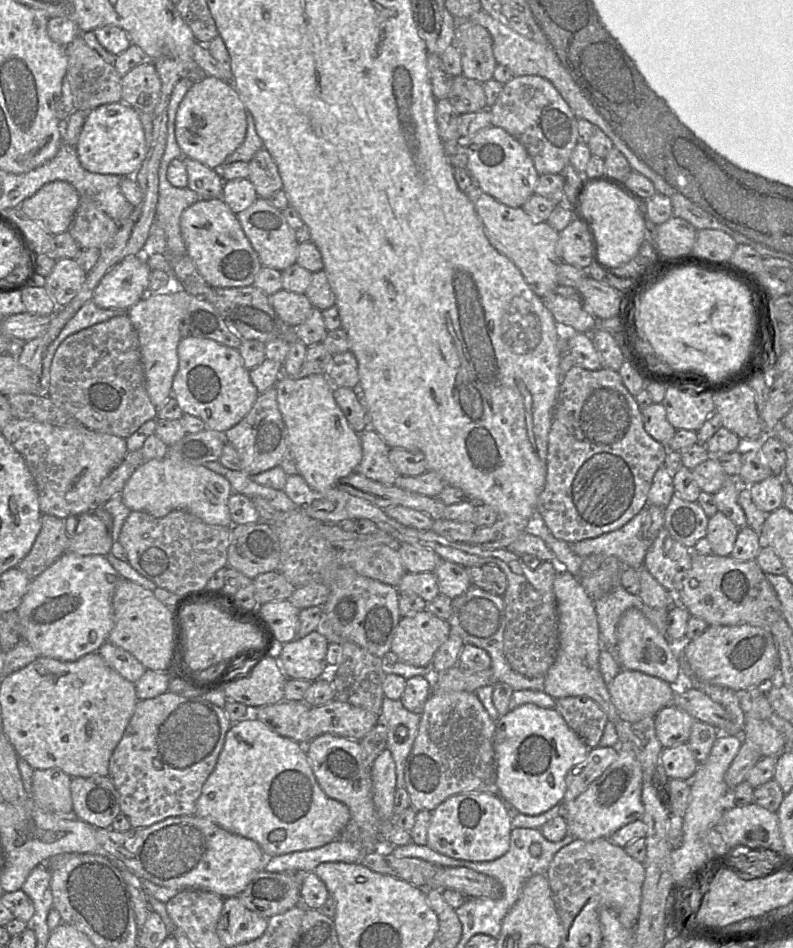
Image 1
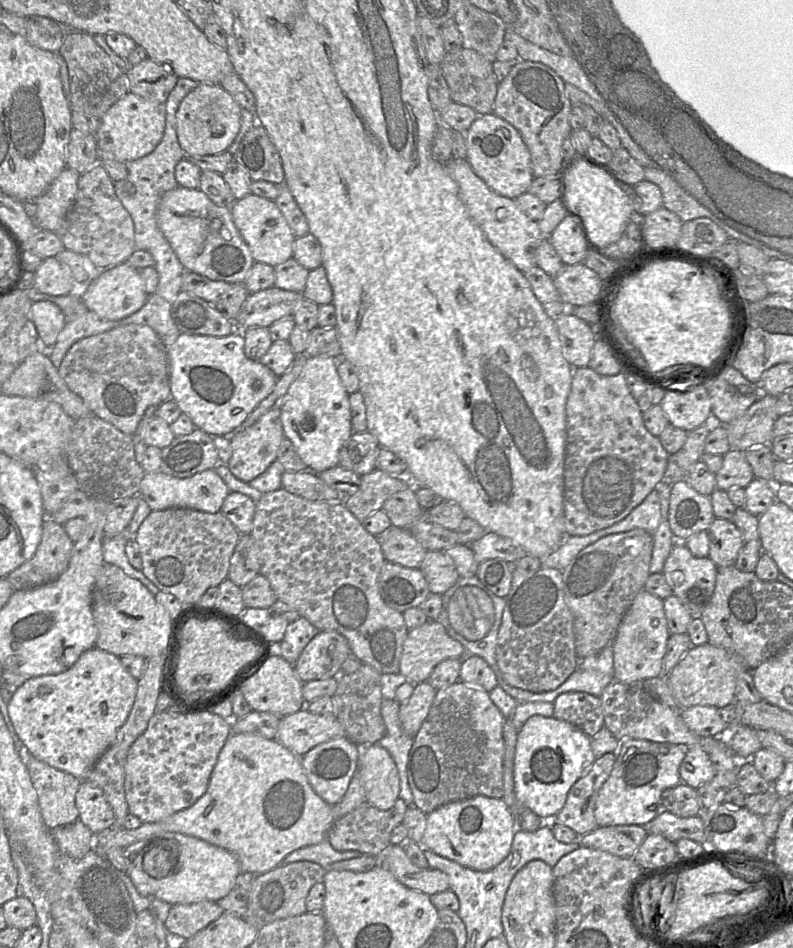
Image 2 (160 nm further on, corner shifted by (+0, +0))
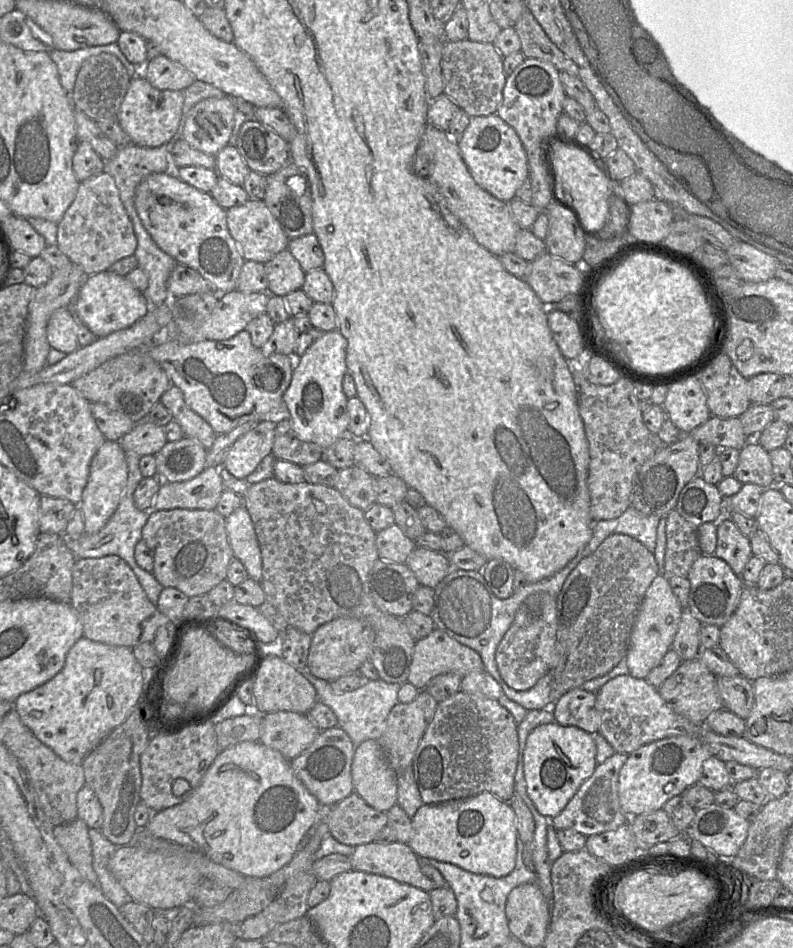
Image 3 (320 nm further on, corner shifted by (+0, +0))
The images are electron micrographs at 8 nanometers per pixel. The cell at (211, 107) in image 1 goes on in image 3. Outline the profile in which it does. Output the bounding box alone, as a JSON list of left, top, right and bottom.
[182,95,235,156]

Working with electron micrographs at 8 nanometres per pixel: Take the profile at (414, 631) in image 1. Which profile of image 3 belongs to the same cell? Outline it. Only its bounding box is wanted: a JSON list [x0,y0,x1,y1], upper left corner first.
[407,628,483,690]

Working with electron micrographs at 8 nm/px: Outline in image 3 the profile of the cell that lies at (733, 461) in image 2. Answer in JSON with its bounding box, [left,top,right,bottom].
[732,440,774,489]

